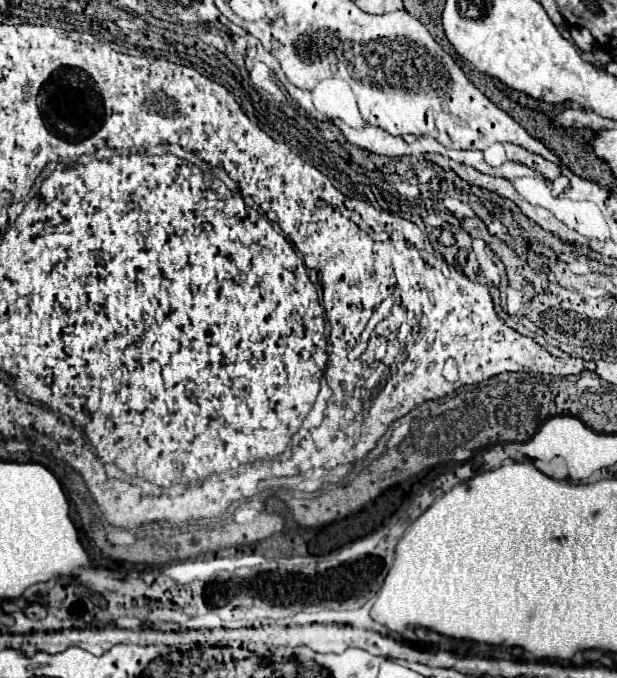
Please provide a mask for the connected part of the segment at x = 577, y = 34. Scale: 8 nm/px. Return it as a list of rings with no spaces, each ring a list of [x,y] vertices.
[[[572,28],[570,34],[572,34],[572,38],[580,50],[592,52],[596,48],[596,40],[592,38],[592,34],[586,28]]]

